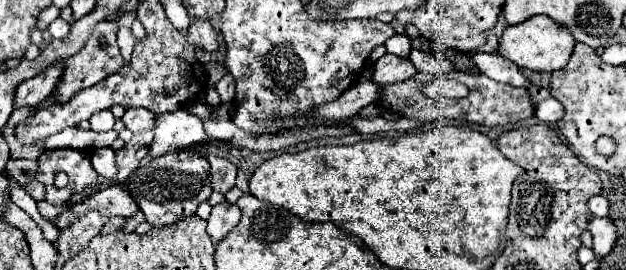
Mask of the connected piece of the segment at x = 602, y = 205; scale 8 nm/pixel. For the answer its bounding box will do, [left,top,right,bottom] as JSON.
[589,196,609,216]

